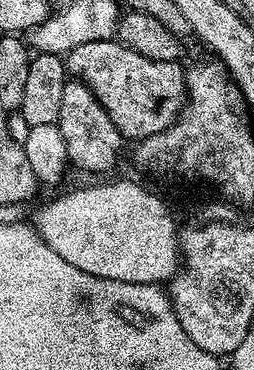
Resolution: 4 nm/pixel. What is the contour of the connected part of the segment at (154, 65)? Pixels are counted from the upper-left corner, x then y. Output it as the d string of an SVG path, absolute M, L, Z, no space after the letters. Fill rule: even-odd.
M116 38L103 41L87 41L87 45L75 45L64 56L65 70L76 82L85 83L91 93L107 109L107 117L115 121L122 140L140 141L169 128L186 101L186 68L177 61L151 61L135 53Z

